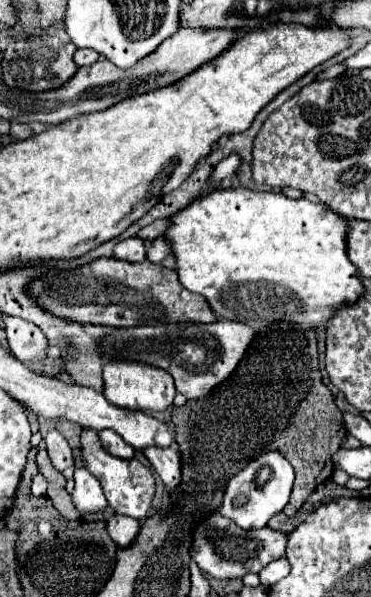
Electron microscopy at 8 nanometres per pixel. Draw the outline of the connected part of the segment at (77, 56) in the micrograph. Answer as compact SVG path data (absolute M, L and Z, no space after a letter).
M78 49L78 51L74 53L74 61L76 61L78 67L92 65L92 63L96 63L98 59L100 59L100 55L98 55L96 51L92 51L92 49Z

